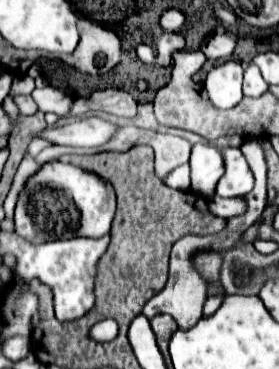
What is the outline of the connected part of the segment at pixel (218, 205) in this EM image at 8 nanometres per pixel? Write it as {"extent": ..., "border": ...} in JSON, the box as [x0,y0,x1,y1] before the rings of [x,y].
{"extent":[210,196,244,218],"border":[[[212,196],[210,212],[220,218],[234,218],[244,214],[244,198],[220,198]]]}

